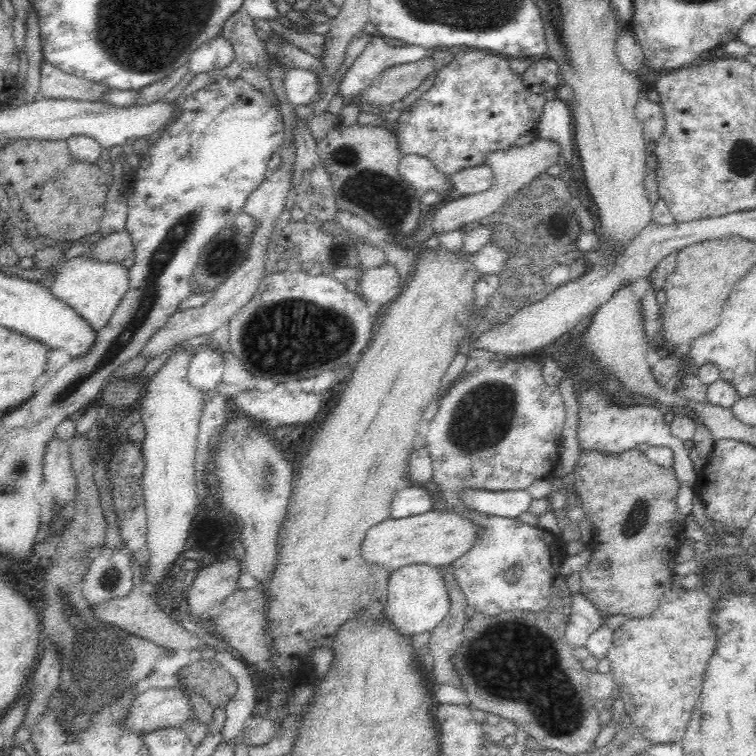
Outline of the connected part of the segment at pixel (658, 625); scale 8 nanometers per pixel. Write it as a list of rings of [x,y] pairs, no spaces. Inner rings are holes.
[[[670,588],[663,592],[659,605],[648,617],[626,619],[613,631],[612,646],[607,652],[610,661],[609,674],[623,700],[623,708],[630,716],[631,724],[640,729],[641,733],[653,744],[682,741],[686,732],[692,706],[700,696],[702,674],[706,670],[708,658],[716,648],[717,636],[710,628],[709,618],[716,602],[700,588],[686,590]]]

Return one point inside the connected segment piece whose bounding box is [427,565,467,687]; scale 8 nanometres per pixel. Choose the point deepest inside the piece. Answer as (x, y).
(447, 636)

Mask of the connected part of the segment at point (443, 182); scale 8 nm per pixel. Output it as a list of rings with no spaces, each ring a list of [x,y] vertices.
[[[404,154],[400,159],[398,173],[405,182],[419,193],[435,190],[444,201],[451,200],[454,187],[448,183],[448,174],[440,173],[436,166],[424,156]]]

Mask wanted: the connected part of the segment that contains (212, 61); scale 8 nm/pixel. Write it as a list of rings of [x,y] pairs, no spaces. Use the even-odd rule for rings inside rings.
[[[222,36],[204,42],[189,58],[188,67],[194,74],[210,71],[221,73],[235,60],[234,48]]]

